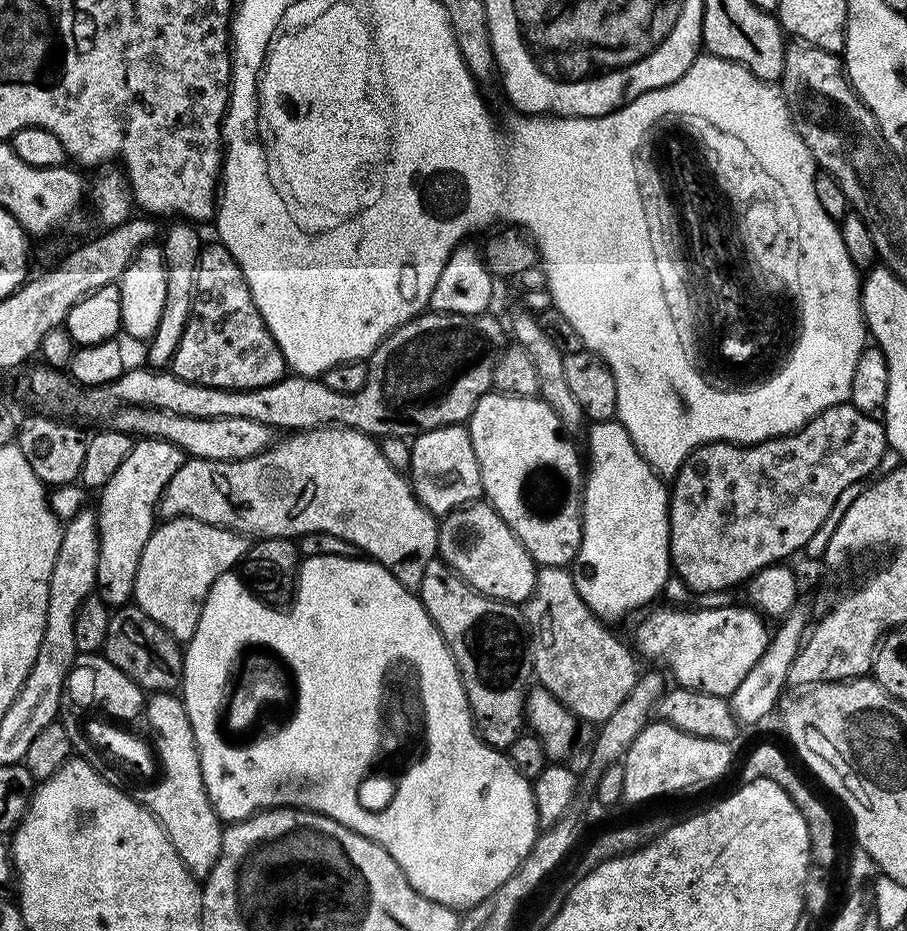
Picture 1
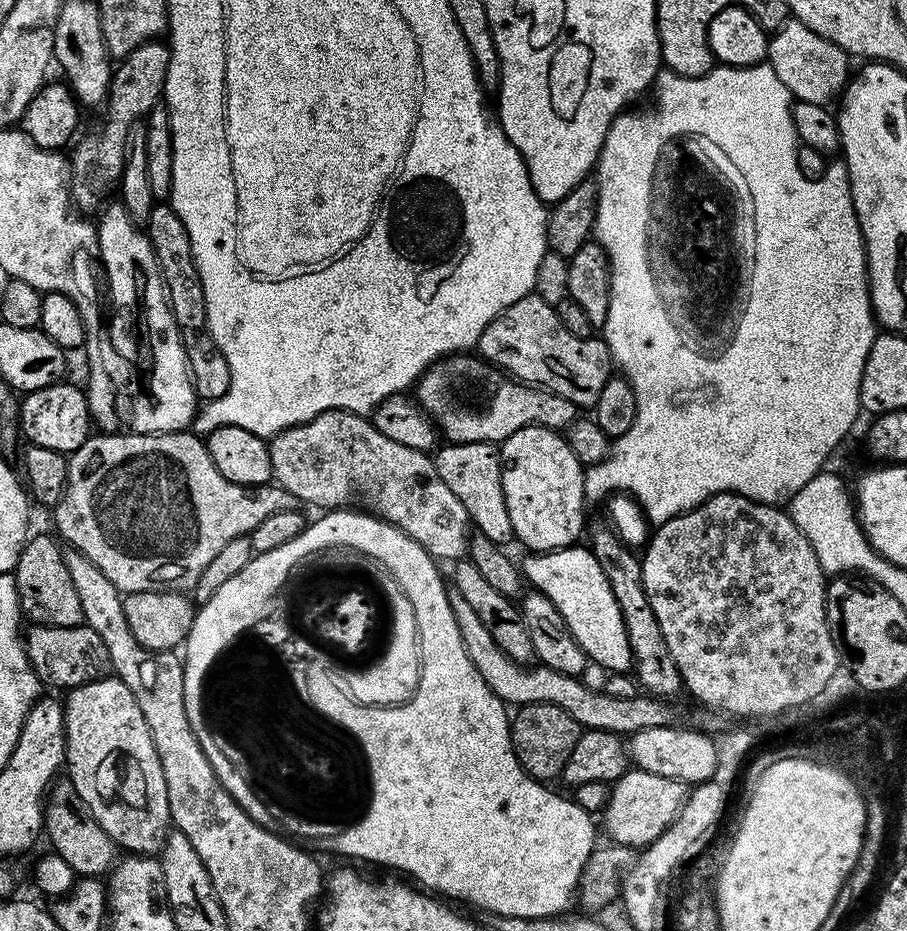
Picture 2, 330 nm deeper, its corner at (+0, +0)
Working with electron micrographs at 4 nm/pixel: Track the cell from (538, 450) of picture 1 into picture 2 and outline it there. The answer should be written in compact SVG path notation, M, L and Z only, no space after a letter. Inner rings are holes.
M523 428L514 433L509 440L503 441L499 445L500 453L500 469L502 470L502 486L504 487L504 497L506 498L506 506L510 510L510 522L512 523L512 534L517 541L528 547L532 552L553 552L559 548L570 548L577 543L576 540L580 536L580 531L584 528L584 507L586 501L584 499L584 468L578 462L578 458L574 458L574 450L570 450L567 439L559 431L551 428Z

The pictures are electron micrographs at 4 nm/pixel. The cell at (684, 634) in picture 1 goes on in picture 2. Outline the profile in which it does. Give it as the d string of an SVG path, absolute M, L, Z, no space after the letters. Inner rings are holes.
M580 547L532 552L522 560L522 575L535 591L554 602L566 626L570 626L570 634L574 634L593 665L601 664L612 674L627 673L633 667L632 651L614 590L610 590L610 582L591 547Z

